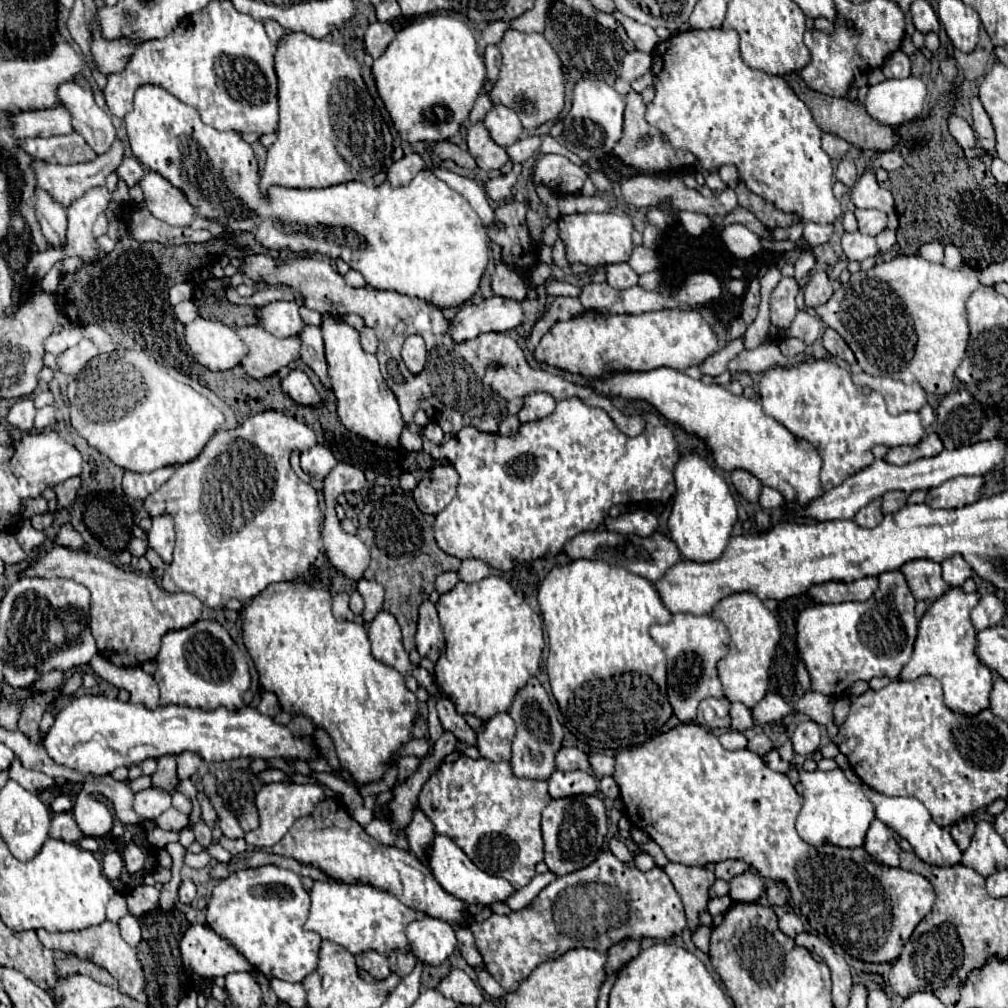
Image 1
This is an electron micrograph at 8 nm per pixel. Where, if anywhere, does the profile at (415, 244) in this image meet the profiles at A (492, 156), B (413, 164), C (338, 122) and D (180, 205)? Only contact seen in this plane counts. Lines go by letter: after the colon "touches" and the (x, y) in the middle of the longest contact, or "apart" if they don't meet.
A: apart
B: touches (405, 184)
C: touches (305, 188)
D: touches (175, 187)

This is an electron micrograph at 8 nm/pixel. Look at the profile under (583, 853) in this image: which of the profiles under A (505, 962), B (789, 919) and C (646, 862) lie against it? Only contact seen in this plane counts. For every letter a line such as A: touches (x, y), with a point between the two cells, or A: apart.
A: touches (580, 867)
B: apart
C: apart

